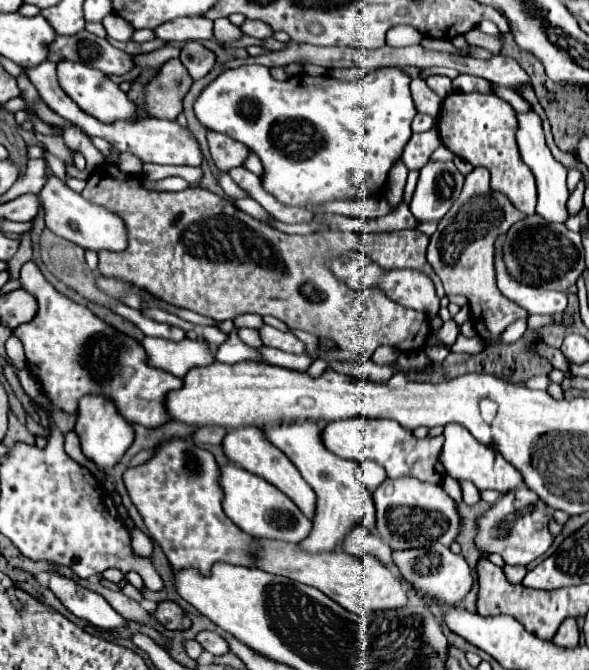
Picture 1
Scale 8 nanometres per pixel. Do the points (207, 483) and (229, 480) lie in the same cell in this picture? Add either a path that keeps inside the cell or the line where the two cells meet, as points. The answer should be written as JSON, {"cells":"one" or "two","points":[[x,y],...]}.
{"cells":"two","points":[[219,466],[218,478],[220,488],[222,488],[224,493],[222,508],[226,516],[240,530],[247,532],[250,536],[257,537],[258,540]]}

